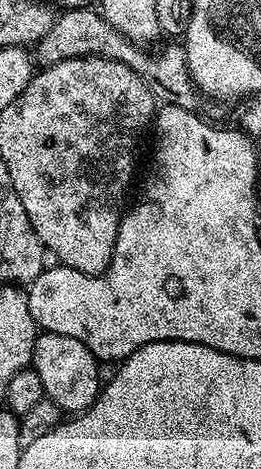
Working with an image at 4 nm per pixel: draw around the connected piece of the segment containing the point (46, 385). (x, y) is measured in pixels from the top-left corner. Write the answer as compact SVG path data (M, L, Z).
M38 333L31 368L39 376L45 396L63 412L76 416L92 406L102 387L102 382L97 378L98 367L99 359L87 348L87 344L71 336Z

